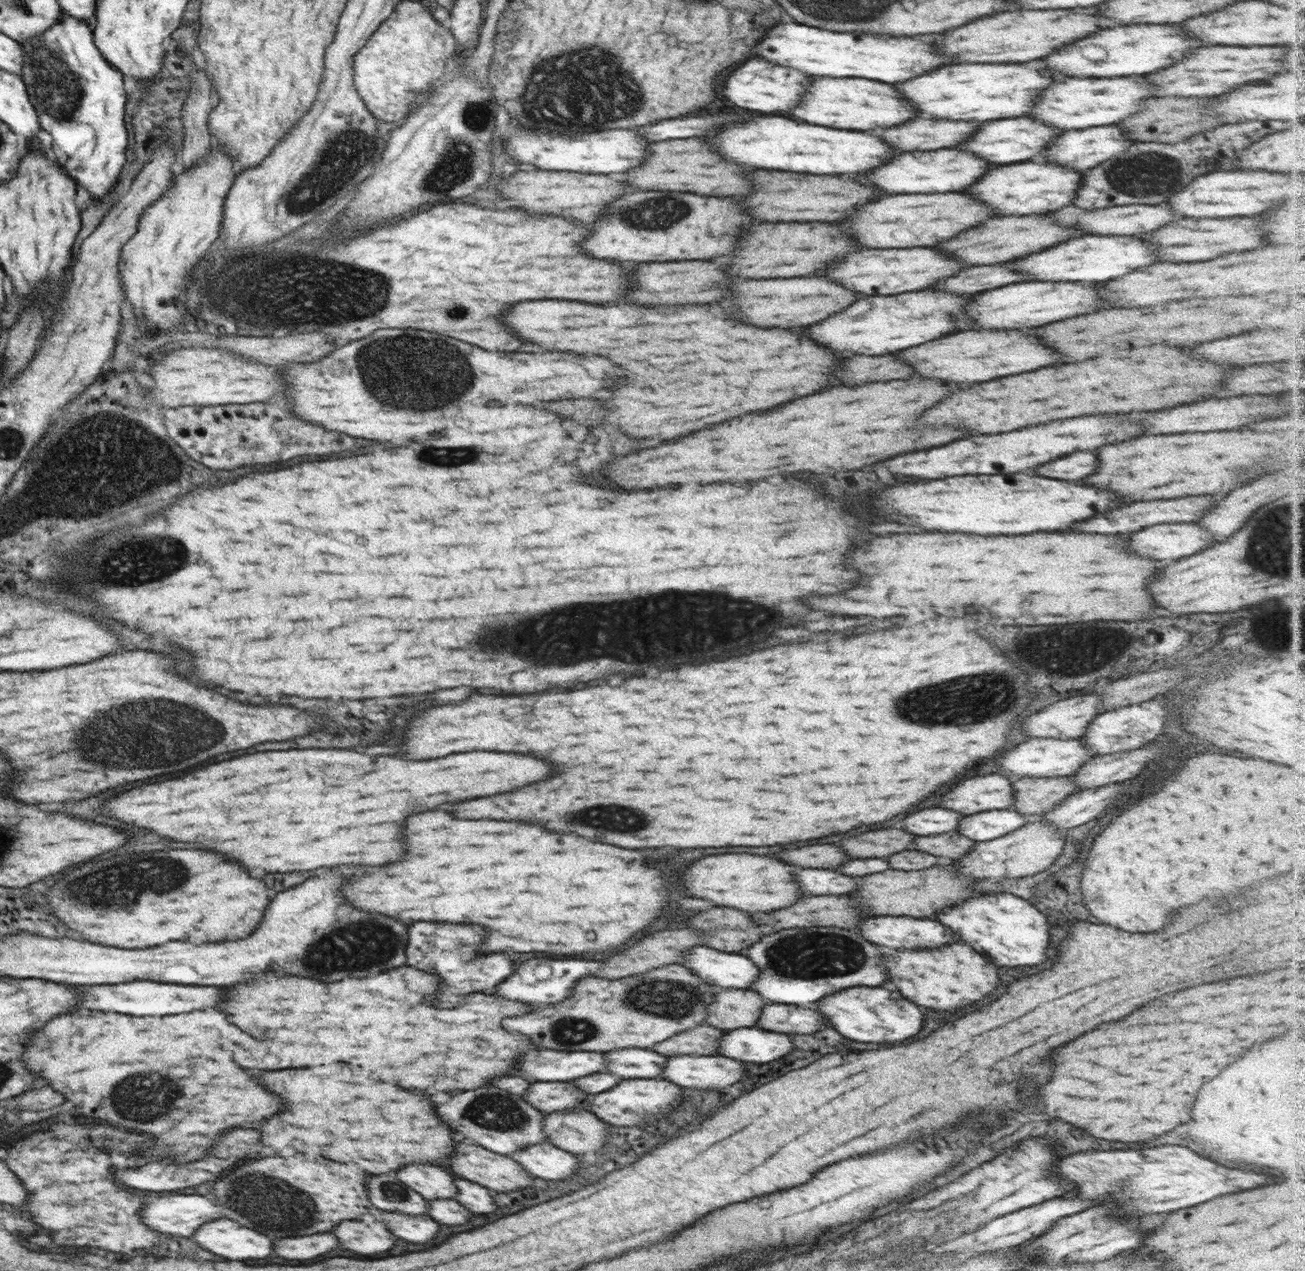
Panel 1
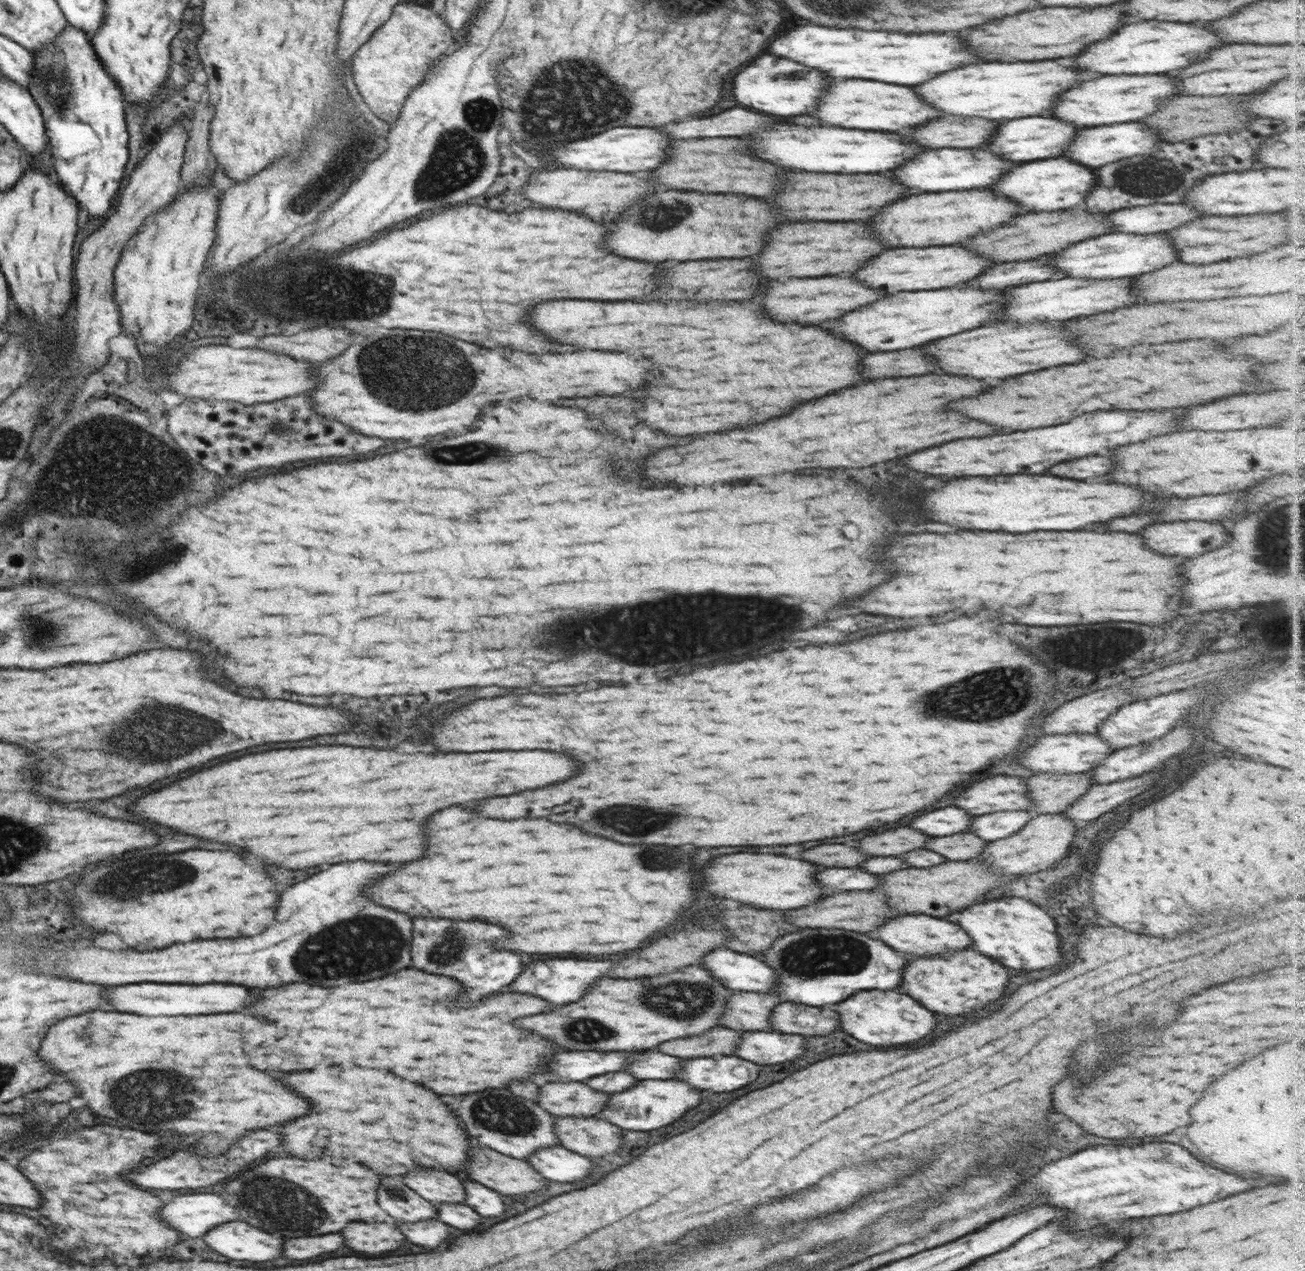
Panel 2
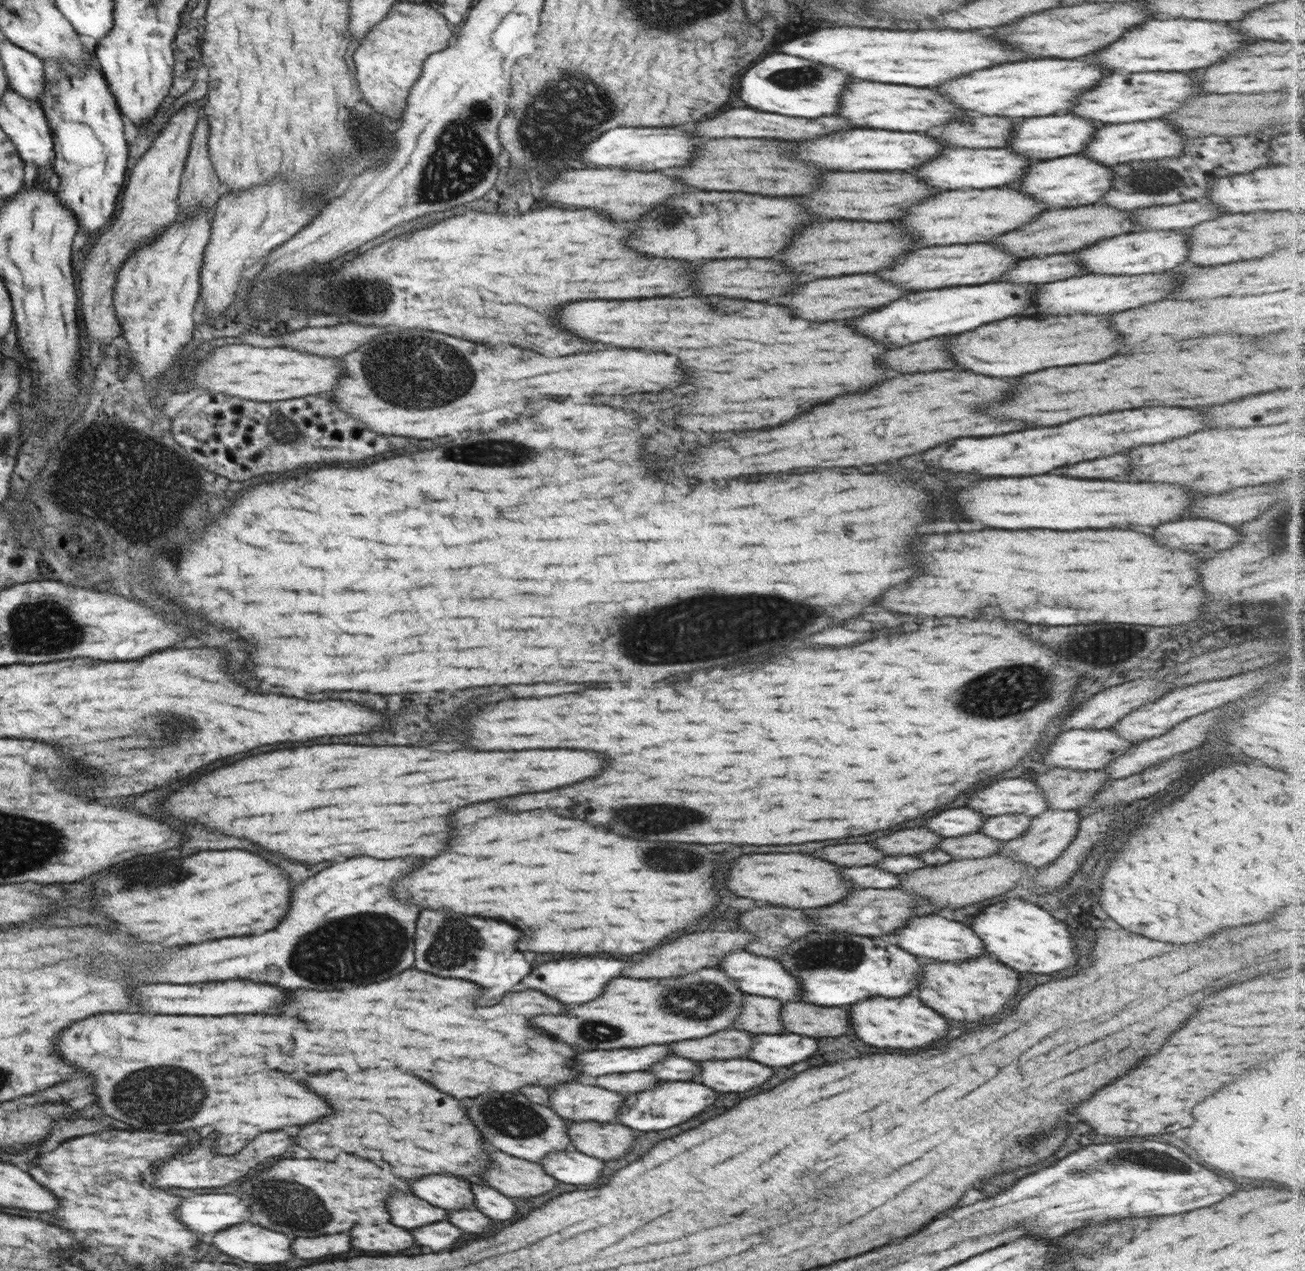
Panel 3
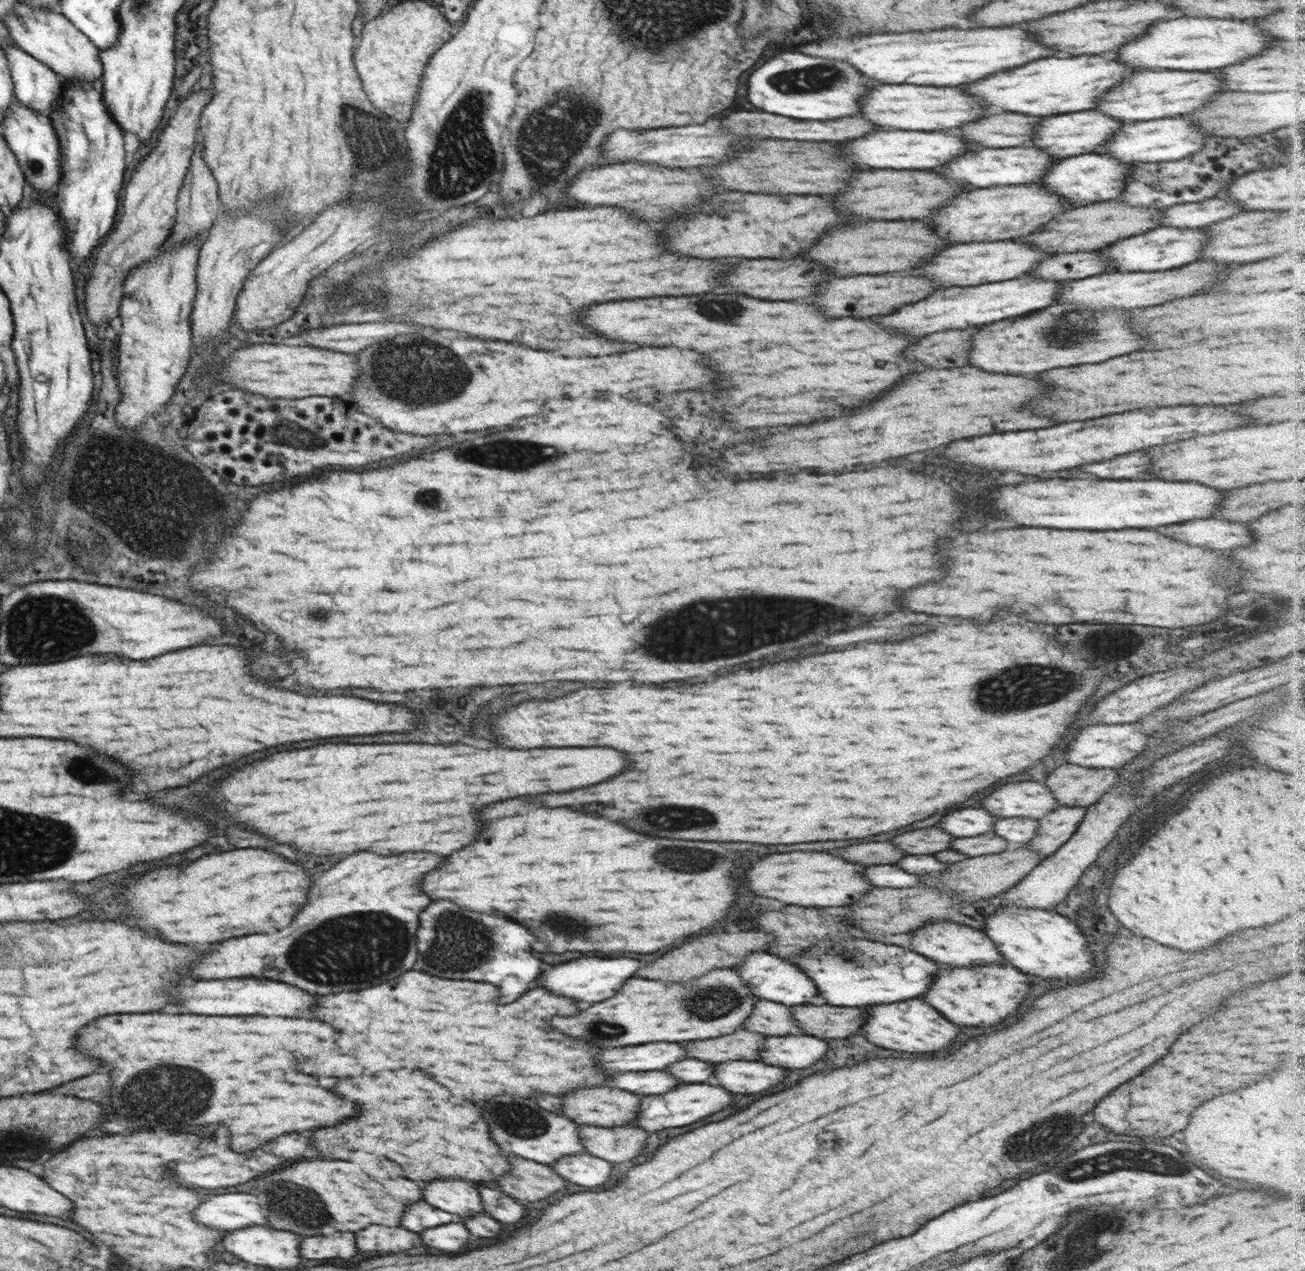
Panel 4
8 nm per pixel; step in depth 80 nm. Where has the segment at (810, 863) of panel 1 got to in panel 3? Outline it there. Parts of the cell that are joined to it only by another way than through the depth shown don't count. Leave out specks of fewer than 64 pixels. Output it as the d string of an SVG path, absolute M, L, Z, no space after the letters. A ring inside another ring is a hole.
M838 844L838 846L826 846L818 852L812 852L818 858L840 864L840 866L868 866L876 864L876 860L884 858L882 852L872 848L870 844Z

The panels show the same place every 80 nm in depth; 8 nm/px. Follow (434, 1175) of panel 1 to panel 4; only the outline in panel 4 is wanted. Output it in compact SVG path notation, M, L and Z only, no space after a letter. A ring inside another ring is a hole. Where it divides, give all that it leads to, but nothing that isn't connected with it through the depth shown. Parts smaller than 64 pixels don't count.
M462 1180L426 1182L426 1186L422 1188L422 1194L428 1204L450 1214L472 1216L472 1214L484 1212L478 1190L472 1184Z

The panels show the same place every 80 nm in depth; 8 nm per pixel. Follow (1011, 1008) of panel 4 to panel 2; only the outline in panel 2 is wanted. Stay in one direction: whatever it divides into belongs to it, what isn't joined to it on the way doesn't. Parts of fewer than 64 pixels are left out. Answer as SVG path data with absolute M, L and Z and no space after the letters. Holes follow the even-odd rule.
M972 948L948 954L948 956L916 957L906 954L902 990L932 1012L948 1016L966 1016L982 1010L990 1002L998 1000L1008 986L1008 970L986 958Z

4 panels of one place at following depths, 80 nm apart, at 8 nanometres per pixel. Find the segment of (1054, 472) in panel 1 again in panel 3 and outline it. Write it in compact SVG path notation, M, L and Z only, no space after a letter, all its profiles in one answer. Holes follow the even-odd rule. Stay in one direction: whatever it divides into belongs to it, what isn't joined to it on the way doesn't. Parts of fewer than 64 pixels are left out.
M1112 454L1112 456L1064 466L1064 468L1058 468L1054 472L1062 474L1062 476L1076 476L1076 478L1083 479L1112 479L1114 476L1126 474L1126 470L1130 470L1128 456Z

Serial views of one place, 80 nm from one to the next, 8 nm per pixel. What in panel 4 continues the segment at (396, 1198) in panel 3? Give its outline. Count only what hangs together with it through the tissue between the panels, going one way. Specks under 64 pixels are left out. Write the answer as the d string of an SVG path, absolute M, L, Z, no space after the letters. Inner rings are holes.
M424 1200L406 1206L406 1210L402 1212L402 1226L406 1230L424 1230L424 1228L432 1228L432 1226L440 1226L446 1222L458 1222L460 1218L454 1218L454 1214L446 1214L442 1210L432 1208L430 1204L426 1204Z

